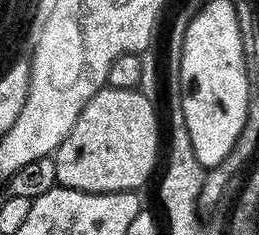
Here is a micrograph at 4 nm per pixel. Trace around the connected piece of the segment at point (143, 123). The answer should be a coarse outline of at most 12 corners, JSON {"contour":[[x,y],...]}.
{"contour":[[100,89],[52,154],[55,181],[142,190],[160,160],[153,102]]}

